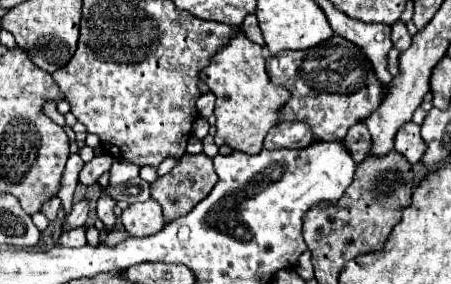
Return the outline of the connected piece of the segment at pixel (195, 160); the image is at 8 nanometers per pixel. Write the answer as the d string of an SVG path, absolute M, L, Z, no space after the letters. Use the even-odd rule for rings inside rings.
M184 153L182 159L178 161L178 165L170 173L158 177L150 189L152 189L152 199L158 201L162 211L164 211L164 219L170 221L170 219L182 217L188 211L192 211L194 205L198 205L210 193L210 187L214 187L216 181L218 181L218 175L216 175L212 159L208 155Z

